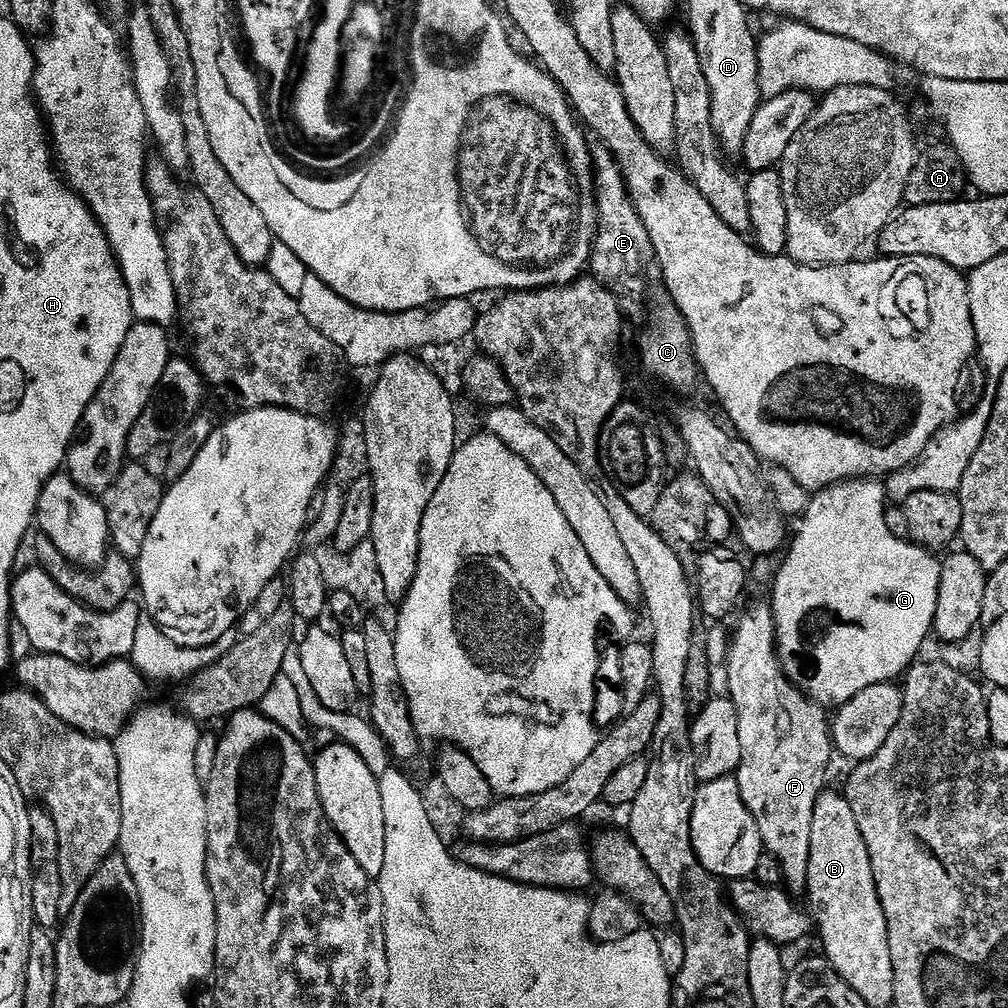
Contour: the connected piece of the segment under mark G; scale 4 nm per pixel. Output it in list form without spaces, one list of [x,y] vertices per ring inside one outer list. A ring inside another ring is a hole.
[[[876,478],[849,480],[815,493],[809,499],[808,508],[802,515],[800,523],[803,523],[796,532],[796,538],[791,539],[790,548],[792,546],[792,550],[785,558],[784,565],[783,562],[779,565],[770,584],[770,588],[772,588],[770,607],[776,623],[776,651],[780,654],[780,664],[784,667],[784,673],[792,679],[793,684],[799,686],[807,694],[809,700],[814,700],[817,704],[827,706],[832,710],[839,709],[840,705],[850,702],[850,698],[854,698],[854,694],[862,694],[862,690],[866,690],[870,686],[886,684],[903,677],[919,657],[916,655],[919,654],[924,639],[927,638],[928,632],[930,636],[936,623],[941,561],[928,549],[913,544],[909,539],[899,540],[894,534],[890,534],[889,527],[884,521],[885,509],[886,488]]]

